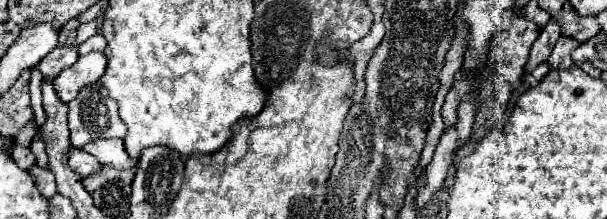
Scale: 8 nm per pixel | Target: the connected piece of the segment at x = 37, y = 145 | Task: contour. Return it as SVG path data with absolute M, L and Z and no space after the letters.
M37 130L36 135L34 135L34 139L32 139L32 143L30 143L29 148L37 158L36 164L44 167L45 169L50 169L48 165L48 156L45 151L45 143L40 137L38 131L39 130Z

